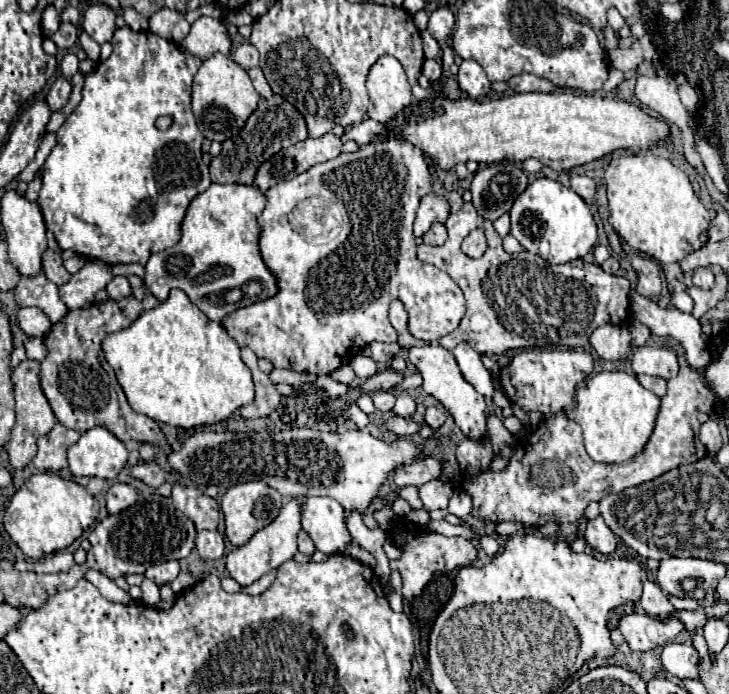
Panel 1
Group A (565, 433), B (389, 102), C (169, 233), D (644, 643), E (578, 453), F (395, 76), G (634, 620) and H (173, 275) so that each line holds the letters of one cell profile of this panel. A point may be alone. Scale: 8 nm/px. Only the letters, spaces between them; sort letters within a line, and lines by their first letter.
A E
B F
C
D G
H

